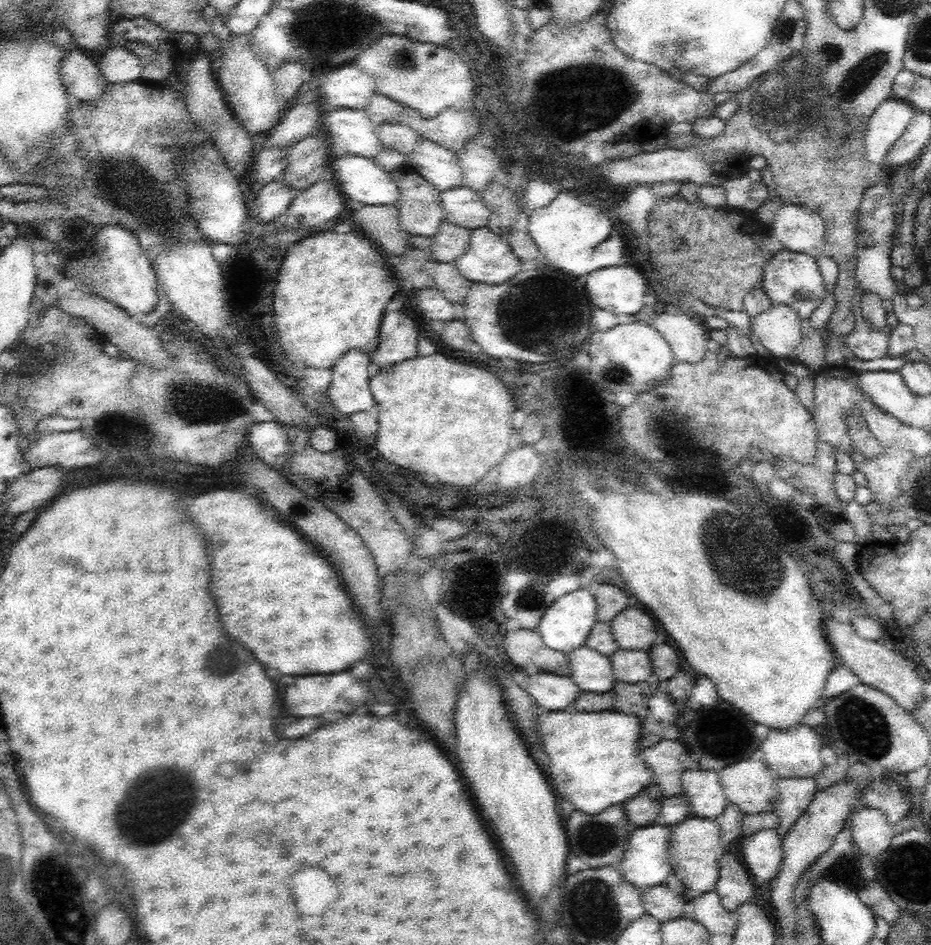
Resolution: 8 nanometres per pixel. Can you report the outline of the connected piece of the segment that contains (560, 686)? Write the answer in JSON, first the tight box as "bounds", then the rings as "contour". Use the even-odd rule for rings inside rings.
{"bounds":[522,672,580,710],"contour":[[[536,672],[522,682],[534,702],[546,710],[564,710],[576,702],[580,690],[576,688],[572,676],[558,676],[550,672]]]}

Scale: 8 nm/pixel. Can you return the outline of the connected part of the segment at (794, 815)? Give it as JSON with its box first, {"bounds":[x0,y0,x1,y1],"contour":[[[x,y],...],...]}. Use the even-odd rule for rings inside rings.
{"bounds":[776,778,818,838],"contour":[[[780,778],[778,780],[778,798],[776,816],[780,818],[778,834],[780,838],[788,836],[792,826],[806,814],[810,802],[816,798],[818,786],[814,778]]]}

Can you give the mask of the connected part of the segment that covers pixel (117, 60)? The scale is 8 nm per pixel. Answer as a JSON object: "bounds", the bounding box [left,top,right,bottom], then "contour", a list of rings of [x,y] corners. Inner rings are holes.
{"bounds":[98,46,146,84],"contour":[[[114,46],[104,52],[98,68],[104,84],[126,84],[142,80],[142,72],[146,66],[142,66],[140,58],[134,52]]]}

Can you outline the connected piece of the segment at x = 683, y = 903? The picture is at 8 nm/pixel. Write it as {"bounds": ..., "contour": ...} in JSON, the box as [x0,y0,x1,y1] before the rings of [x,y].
{"bounds":[642,884,690,924],"contour":[[[666,884],[642,890],[642,902],[646,906],[646,912],[662,924],[686,916],[690,908],[690,900],[684,894],[672,892]]]}

